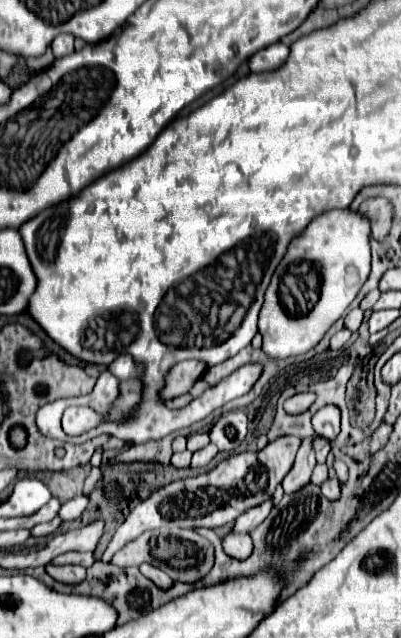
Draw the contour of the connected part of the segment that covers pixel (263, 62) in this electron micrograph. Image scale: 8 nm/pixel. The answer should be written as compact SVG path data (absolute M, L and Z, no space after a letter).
M274 43L262 51L258 51L256 55L250 57L248 61L248 67L250 71L254 73L262 73L262 71L272 71L272 69L278 69L286 57L288 57L290 49L284 45L284 43Z

